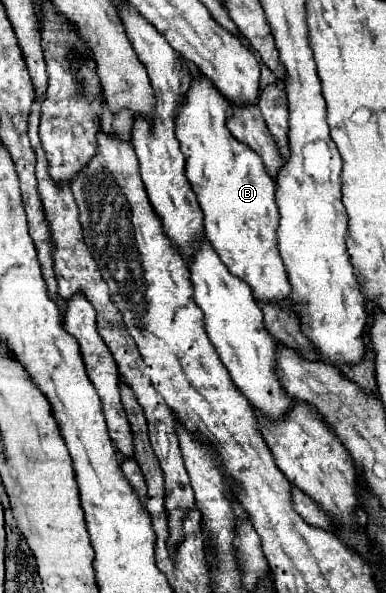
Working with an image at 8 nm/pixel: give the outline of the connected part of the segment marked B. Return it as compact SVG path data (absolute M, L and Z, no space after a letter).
M201 72L191 74L191 86L185 92L185 98L181 100L177 108L175 118L175 134L181 144L181 152L185 154L185 172L187 180L193 186L193 192L197 194L199 206L203 210L203 228L205 238L213 244L215 252L223 260L223 264L229 268L231 274L239 276L253 288L253 296L263 302L279 302L291 308L291 302L287 302L289 294L289 282L285 274L285 266L279 254L277 246L277 228L279 228L279 210L275 202L275 182L267 176L261 158L247 146L243 146L239 140L235 140L227 128L227 116L231 116L231 104L227 98L215 88L215 84L203 76Z

